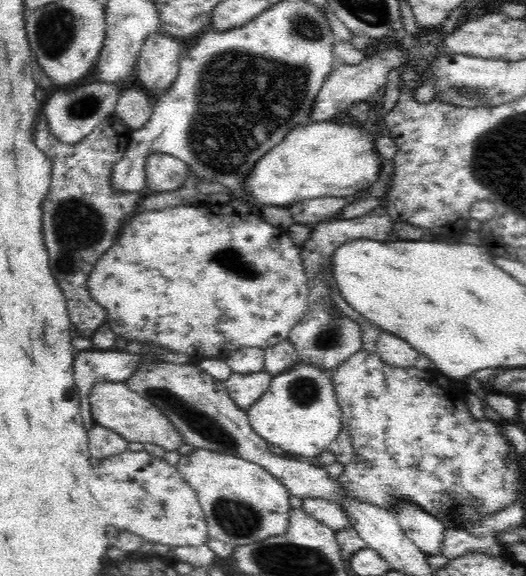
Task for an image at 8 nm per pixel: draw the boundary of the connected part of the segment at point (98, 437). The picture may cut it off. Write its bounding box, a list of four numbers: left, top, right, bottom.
[87,424,129,461]

